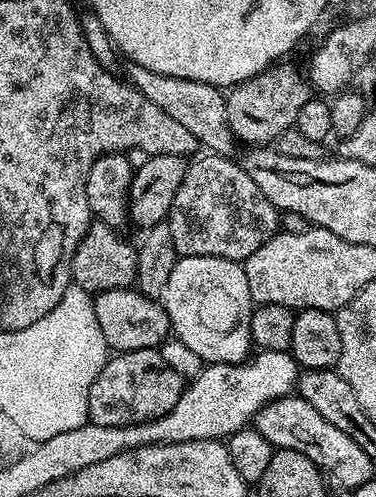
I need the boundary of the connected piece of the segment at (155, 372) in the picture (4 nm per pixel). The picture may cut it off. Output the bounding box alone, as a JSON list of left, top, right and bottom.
[89,349,186,426]

